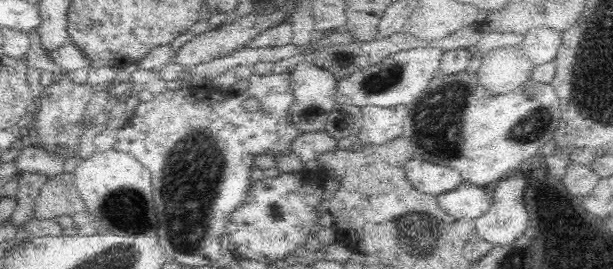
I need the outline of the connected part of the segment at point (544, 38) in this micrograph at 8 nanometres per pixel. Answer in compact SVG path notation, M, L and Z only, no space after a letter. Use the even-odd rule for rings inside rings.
M548 27L528 30L521 42L524 54L533 66L554 61L559 48L562 46L561 31Z

